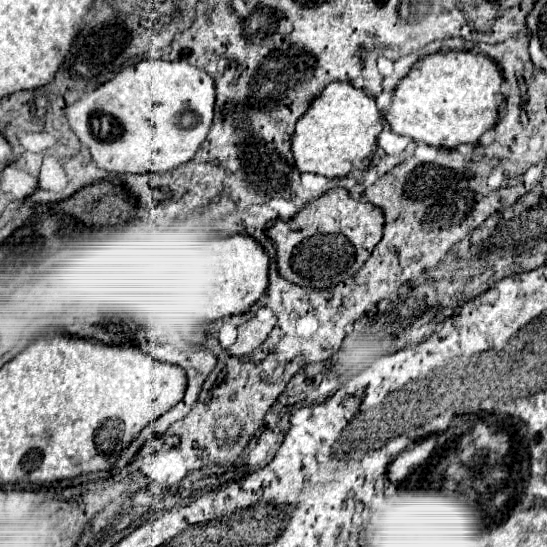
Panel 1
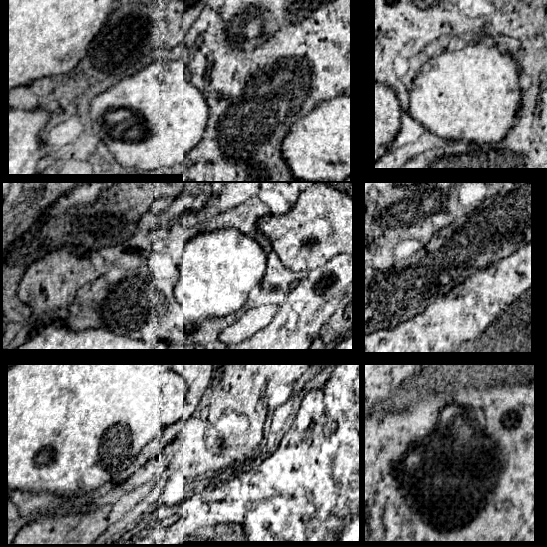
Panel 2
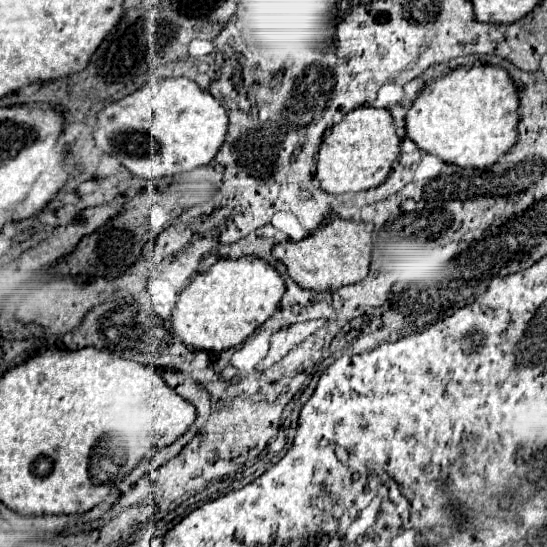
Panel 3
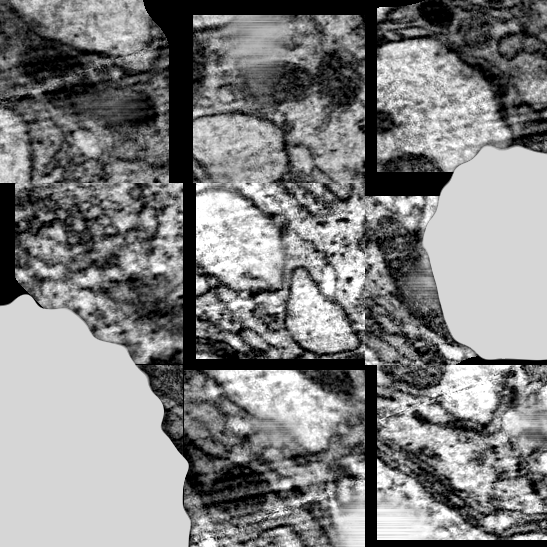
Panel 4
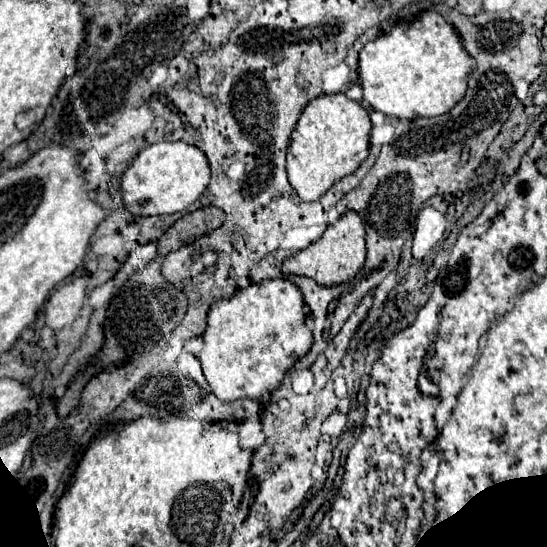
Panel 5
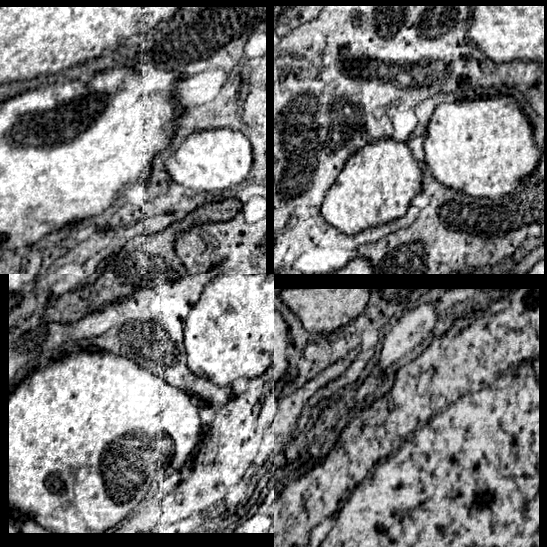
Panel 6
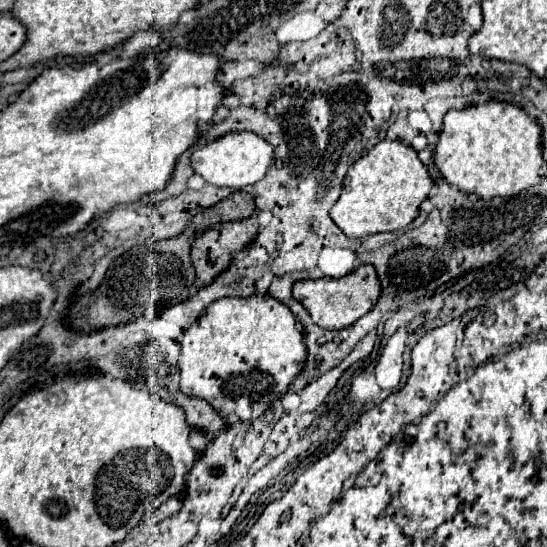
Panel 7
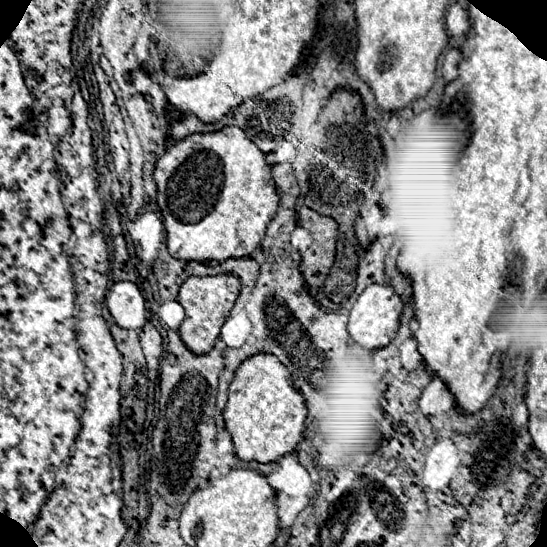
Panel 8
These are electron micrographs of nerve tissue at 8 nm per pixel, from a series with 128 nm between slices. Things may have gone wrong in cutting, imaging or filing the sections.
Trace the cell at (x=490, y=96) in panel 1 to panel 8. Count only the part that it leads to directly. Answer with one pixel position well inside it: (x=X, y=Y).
(x=229, y=526)

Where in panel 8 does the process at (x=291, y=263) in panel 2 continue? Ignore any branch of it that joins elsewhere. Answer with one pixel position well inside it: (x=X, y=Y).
(x=207, y=301)

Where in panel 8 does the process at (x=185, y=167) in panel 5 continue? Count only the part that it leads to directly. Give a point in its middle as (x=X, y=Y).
(x=373, y=321)

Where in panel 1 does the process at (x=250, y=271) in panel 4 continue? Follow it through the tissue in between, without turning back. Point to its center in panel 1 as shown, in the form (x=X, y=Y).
(x=223, y=276)

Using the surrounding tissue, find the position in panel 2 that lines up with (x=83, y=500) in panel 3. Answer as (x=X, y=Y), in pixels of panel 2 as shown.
(x=91, y=496)

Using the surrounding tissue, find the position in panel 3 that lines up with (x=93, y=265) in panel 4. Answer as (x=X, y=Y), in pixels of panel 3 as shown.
(x=369, y=518)

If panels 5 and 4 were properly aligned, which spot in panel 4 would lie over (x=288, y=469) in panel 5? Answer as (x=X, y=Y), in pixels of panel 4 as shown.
(x=454, y=463)

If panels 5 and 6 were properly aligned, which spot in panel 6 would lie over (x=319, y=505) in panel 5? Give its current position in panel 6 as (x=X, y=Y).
(x=244, y=491)

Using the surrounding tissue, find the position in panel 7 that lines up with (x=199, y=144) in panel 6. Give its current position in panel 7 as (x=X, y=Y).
(x=207, y=137)

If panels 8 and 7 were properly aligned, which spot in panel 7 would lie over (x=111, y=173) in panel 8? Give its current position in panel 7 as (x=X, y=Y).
(x=292, y=464)

